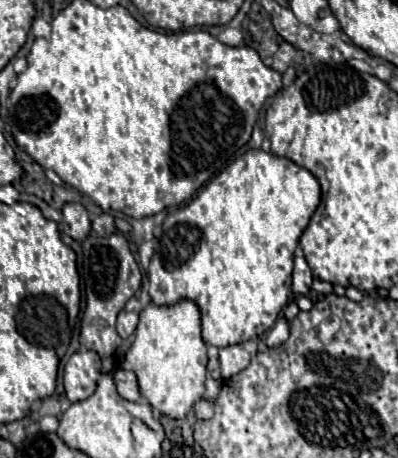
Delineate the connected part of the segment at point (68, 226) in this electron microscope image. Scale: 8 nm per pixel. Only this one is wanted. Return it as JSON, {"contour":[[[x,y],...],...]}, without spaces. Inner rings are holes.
{"contour":[[[65,204],[63,210],[63,220],[61,220],[61,228],[65,234],[69,234],[73,240],[85,240],[85,236],[91,230],[91,218],[87,214],[87,210],[81,204]]]}

